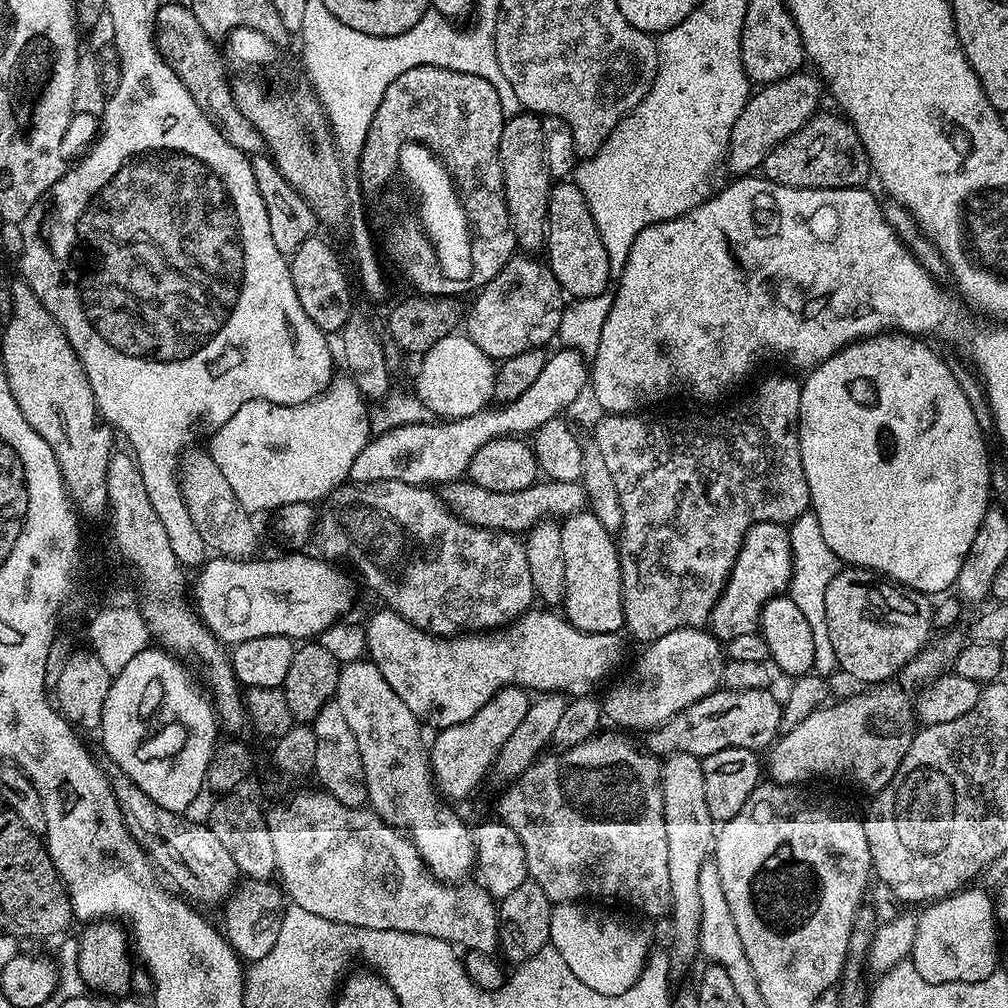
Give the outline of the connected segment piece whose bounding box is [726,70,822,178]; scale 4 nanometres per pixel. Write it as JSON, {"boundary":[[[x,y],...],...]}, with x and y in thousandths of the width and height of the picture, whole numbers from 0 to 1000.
{"boundary":[[[795,69],[767,83],[757,84],[743,94],[722,137],[720,167],[722,163],[727,176],[749,172],[757,164],[760,153],[764,153],[768,144],[788,133],[798,122],[811,114],[814,106],[813,87],[815,91],[814,80],[805,70]]]}

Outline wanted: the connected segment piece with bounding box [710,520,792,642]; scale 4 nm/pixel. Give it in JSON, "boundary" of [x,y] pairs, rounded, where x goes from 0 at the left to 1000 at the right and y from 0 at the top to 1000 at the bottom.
{"boundary":[[[768,516],[744,522],[734,539],[726,568],[706,606],[705,629],[714,637],[721,637],[732,633],[732,629],[751,626],[758,599],[769,591],[781,588],[785,576],[786,543],[782,537],[782,524]]]}

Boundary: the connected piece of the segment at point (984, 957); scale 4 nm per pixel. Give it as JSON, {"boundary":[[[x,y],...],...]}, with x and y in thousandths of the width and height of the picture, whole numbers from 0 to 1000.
{"boundary":[[[960,879],[943,889],[924,894],[909,909],[909,926],[904,954],[907,962],[924,976],[965,976],[974,974],[990,956],[990,918],[983,888]]]}

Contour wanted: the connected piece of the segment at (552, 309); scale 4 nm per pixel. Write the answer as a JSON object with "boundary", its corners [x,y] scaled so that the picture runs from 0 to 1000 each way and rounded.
{"boundary":[[[520,252],[509,253],[508,257],[502,260],[502,264],[498,264],[496,271],[490,277],[483,279],[471,291],[472,299],[469,300],[465,310],[463,307],[462,332],[468,336],[470,343],[474,343],[474,347],[478,347],[490,359],[505,357],[508,353],[526,349],[530,345],[540,345],[547,337],[549,339],[553,336],[555,319],[562,305],[562,298],[550,272],[537,259],[535,262],[528,257],[532,256],[525,256]]]}

